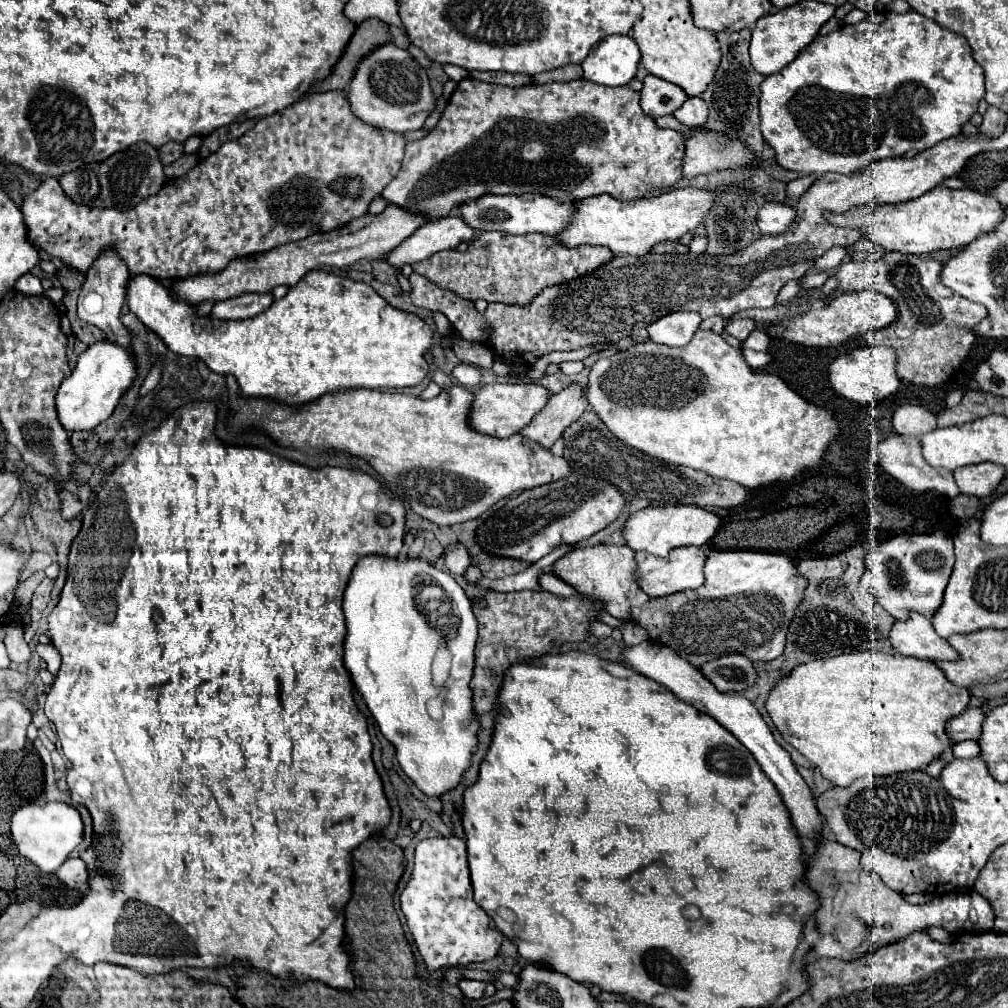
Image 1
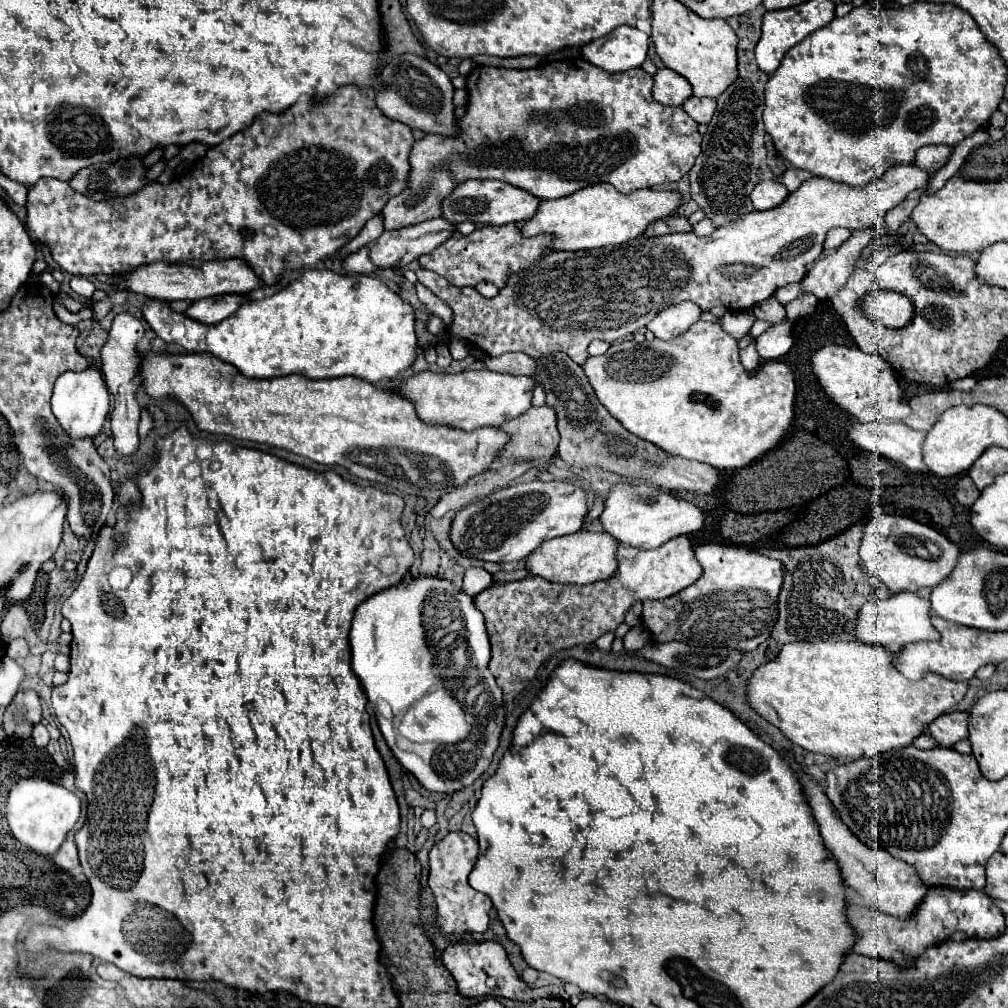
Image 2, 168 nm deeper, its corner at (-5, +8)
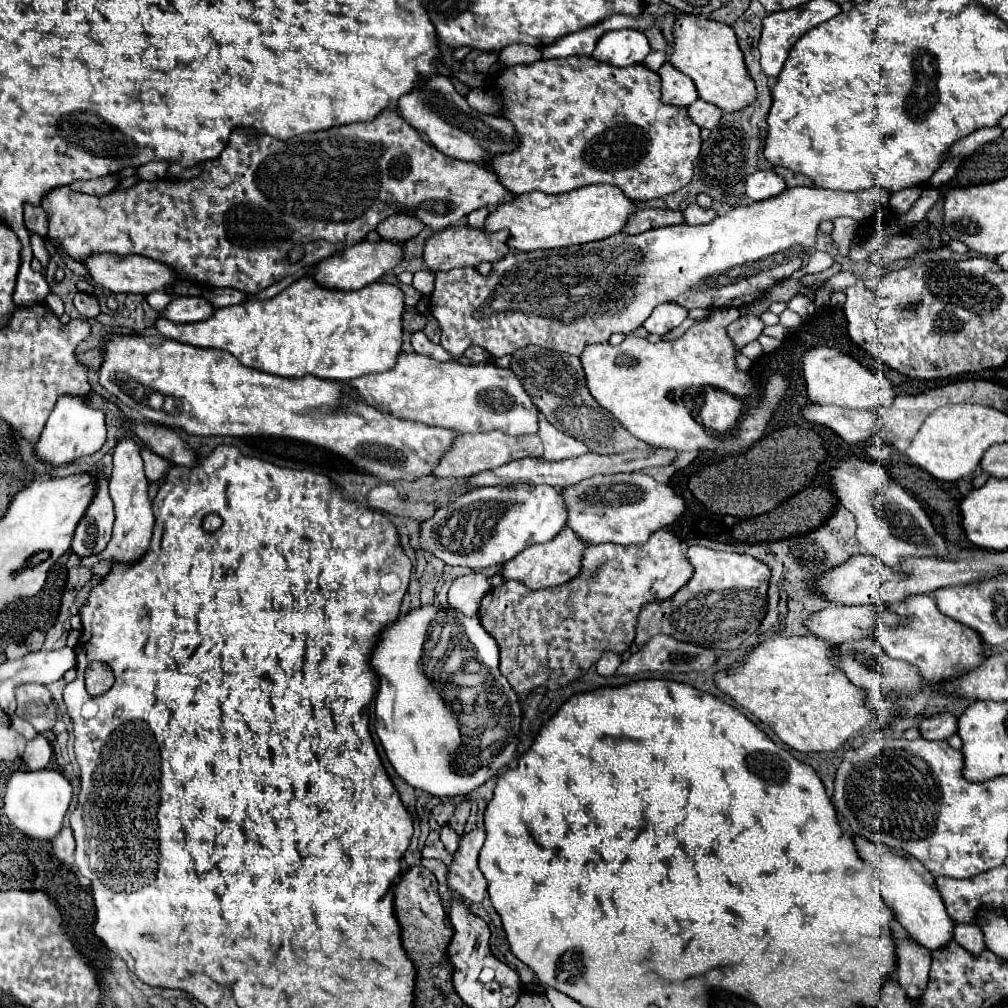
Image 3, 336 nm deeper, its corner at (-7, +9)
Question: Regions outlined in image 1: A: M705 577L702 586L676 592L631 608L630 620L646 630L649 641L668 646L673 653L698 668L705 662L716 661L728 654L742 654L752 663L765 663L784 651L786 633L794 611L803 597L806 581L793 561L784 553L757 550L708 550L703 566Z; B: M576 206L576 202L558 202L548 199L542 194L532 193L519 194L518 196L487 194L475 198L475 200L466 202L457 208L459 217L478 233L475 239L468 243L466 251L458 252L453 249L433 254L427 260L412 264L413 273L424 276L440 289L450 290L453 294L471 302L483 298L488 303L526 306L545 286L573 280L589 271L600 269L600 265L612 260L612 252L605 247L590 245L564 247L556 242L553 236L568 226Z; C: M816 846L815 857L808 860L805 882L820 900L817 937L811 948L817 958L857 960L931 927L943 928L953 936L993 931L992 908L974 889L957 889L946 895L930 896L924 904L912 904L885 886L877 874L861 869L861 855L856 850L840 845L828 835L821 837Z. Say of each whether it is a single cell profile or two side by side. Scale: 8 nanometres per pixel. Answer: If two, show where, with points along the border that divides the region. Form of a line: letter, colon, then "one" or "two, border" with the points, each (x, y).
A: one
B: two, border (478, 234), (481, 231), (497, 230), (515, 234), (539, 232), (552, 236)
C: one

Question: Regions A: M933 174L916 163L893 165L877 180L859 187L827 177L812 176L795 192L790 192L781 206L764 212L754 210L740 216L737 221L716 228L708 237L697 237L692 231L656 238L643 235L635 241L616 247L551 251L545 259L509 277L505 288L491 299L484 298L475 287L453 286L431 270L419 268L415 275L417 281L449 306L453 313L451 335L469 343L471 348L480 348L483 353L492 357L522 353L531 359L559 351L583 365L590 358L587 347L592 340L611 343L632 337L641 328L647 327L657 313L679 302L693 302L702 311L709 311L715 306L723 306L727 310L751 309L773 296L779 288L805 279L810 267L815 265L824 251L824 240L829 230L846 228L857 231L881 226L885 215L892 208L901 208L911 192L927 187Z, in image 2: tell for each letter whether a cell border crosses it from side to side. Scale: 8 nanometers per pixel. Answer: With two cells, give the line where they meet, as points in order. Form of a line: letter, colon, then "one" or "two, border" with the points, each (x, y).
A: one

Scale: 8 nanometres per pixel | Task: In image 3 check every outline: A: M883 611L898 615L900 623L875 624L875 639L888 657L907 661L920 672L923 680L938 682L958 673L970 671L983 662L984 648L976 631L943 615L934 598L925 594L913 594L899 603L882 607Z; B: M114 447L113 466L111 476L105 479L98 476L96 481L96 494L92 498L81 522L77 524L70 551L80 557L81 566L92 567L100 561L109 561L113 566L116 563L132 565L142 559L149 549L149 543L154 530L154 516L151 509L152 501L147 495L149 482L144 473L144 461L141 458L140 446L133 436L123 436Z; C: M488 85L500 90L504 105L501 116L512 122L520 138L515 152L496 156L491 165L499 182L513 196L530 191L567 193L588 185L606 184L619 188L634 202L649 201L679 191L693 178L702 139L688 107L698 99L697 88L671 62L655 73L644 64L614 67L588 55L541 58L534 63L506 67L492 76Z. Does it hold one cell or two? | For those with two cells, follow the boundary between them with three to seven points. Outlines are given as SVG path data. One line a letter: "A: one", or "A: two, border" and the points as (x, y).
A: one
B: two, border (108, 480), (107, 489), (113, 506), (113, 526), (110, 538), (99, 553), (80, 557)
C: two, border (656, 73), (660, 78), (661, 99), (667, 104), (687, 108)

